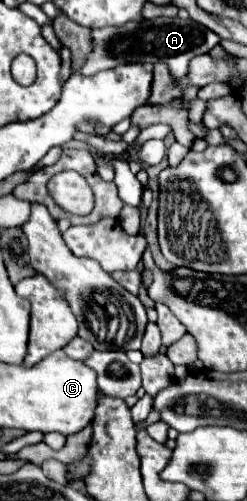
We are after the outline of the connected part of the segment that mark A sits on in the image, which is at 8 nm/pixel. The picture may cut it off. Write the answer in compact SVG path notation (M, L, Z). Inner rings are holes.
M154 18L154 20L142 20L142 22L128 22L120 28L106 28L106 30L94 30L94 48L88 56L88 62L82 66L80 74L90 76L100 70L114 68L118 64L126 62L164 62L170 68L170 74L174 78L184 78L188 72L188 62L198 56L206 54L210 48L214 48L220 42L220 36L212 30L200 26L194 20L182 20L182 18Z

